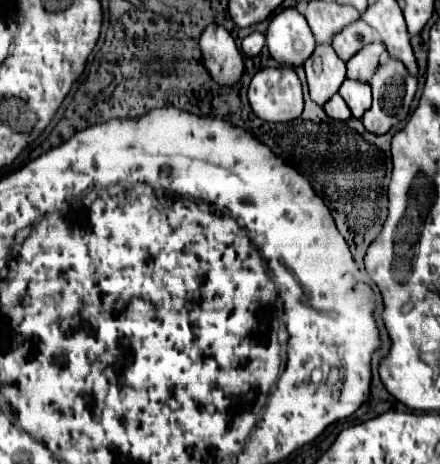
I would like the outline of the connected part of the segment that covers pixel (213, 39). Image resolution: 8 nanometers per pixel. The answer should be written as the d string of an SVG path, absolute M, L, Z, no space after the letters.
M210 23L200 37L200 47L204 53L204 65L220 85L232 85L240 79L244 69L242 55L234 37L222 25Z

